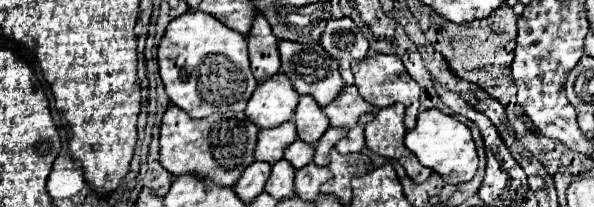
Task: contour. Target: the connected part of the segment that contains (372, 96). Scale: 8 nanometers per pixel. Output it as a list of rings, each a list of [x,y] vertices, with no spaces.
[[[372,54],[366,56],[364,60],[352,62],[352,72],[356,78],[356,88],[360,96],[370,102],[376,108],[392,106],[396,102],[406,106],[406,128],[412,130],[416,126],[416,116],[418,116],[418,106],[420,106],[420,86],[416,80],[412,80],[402,64],[402,60],[396,54]]]

